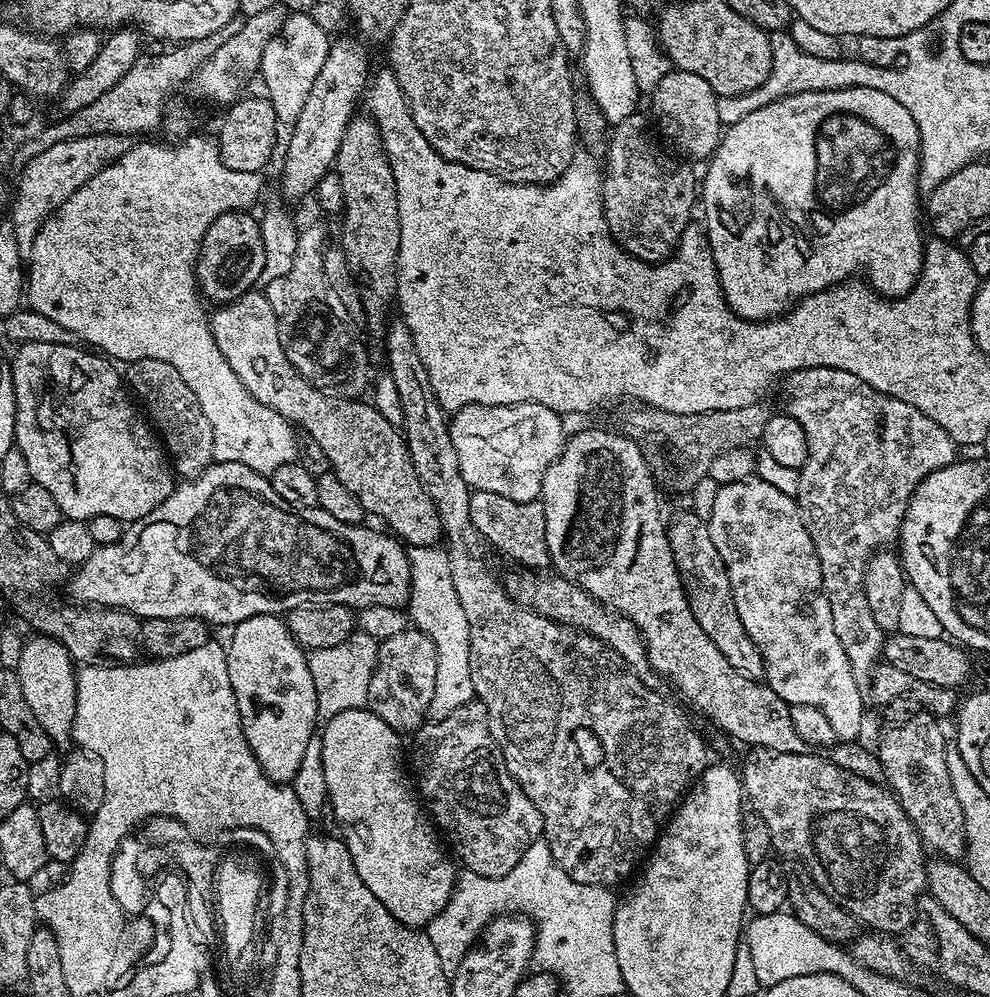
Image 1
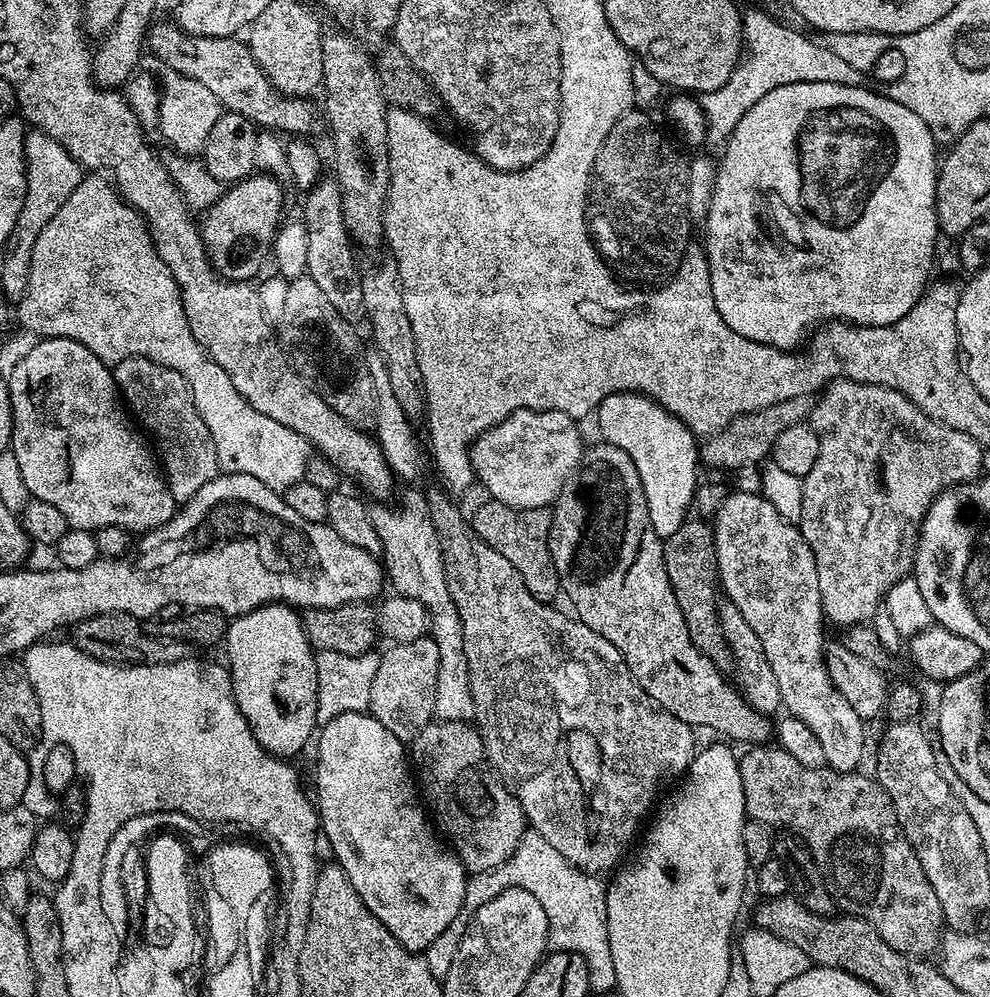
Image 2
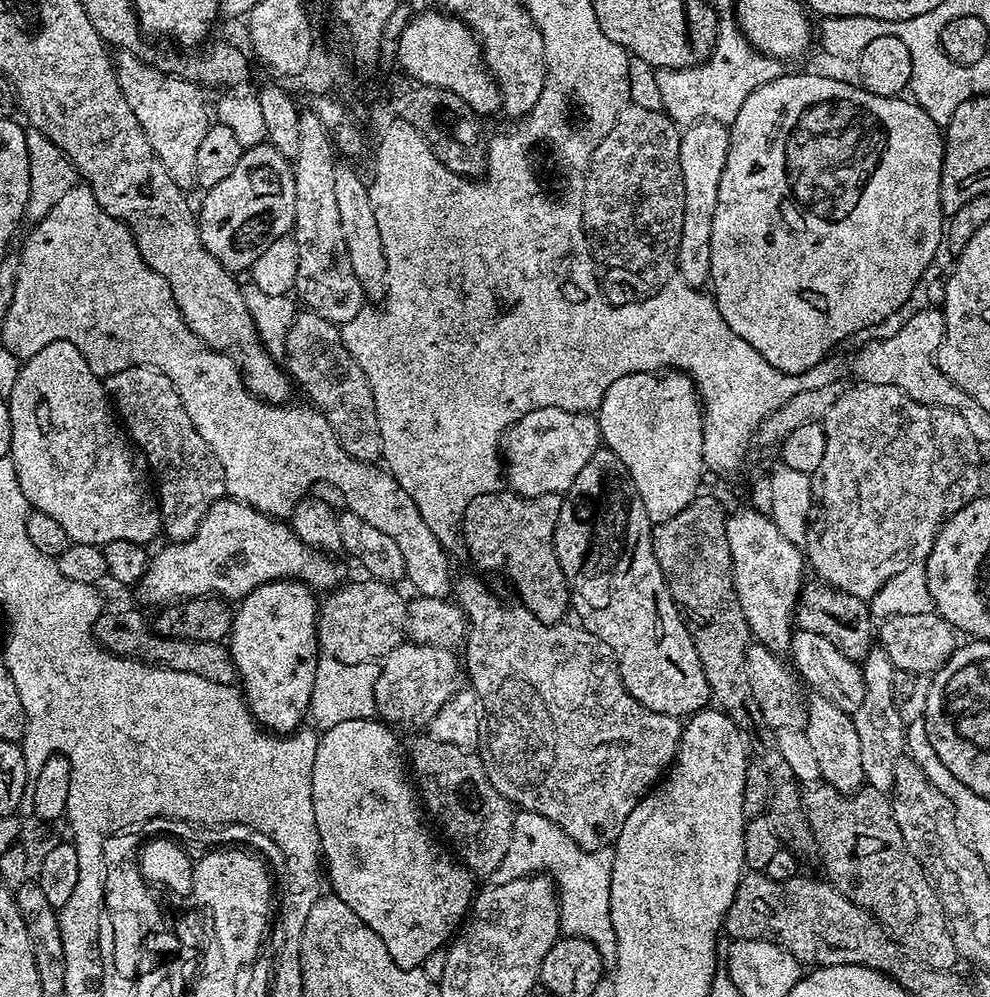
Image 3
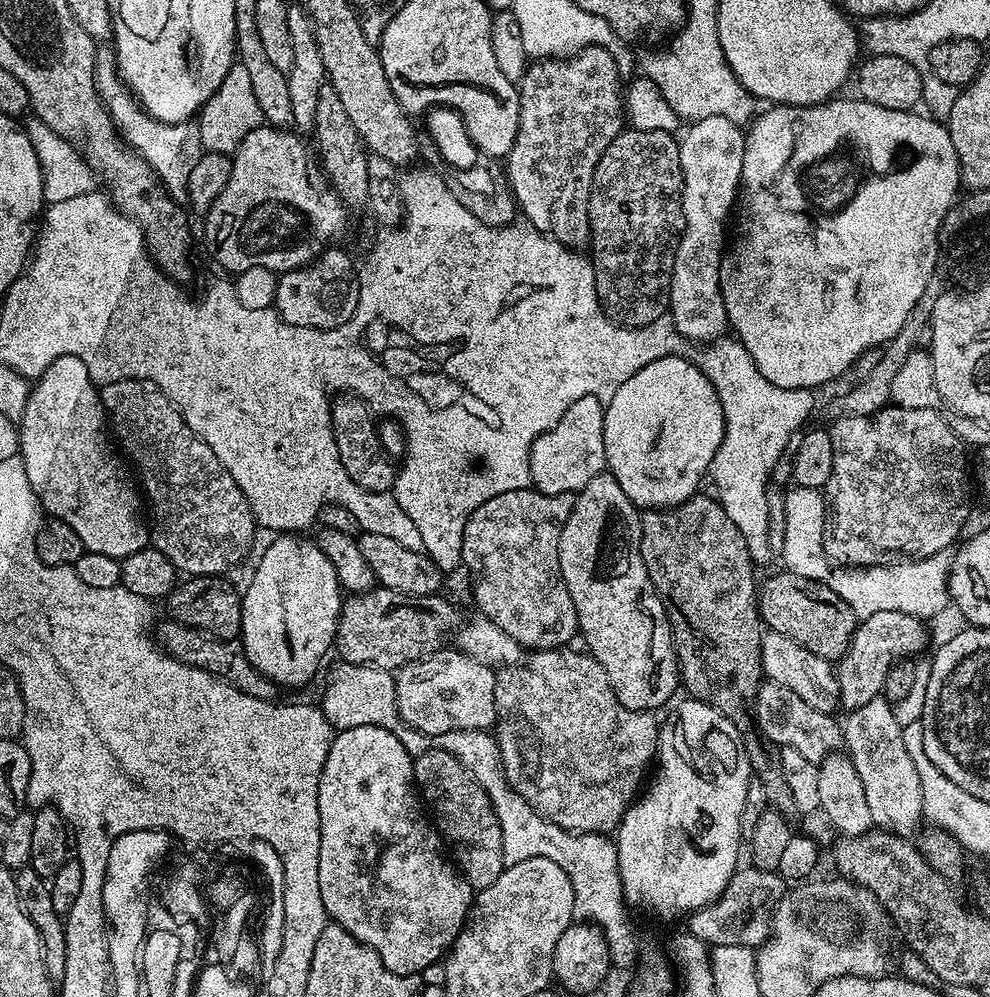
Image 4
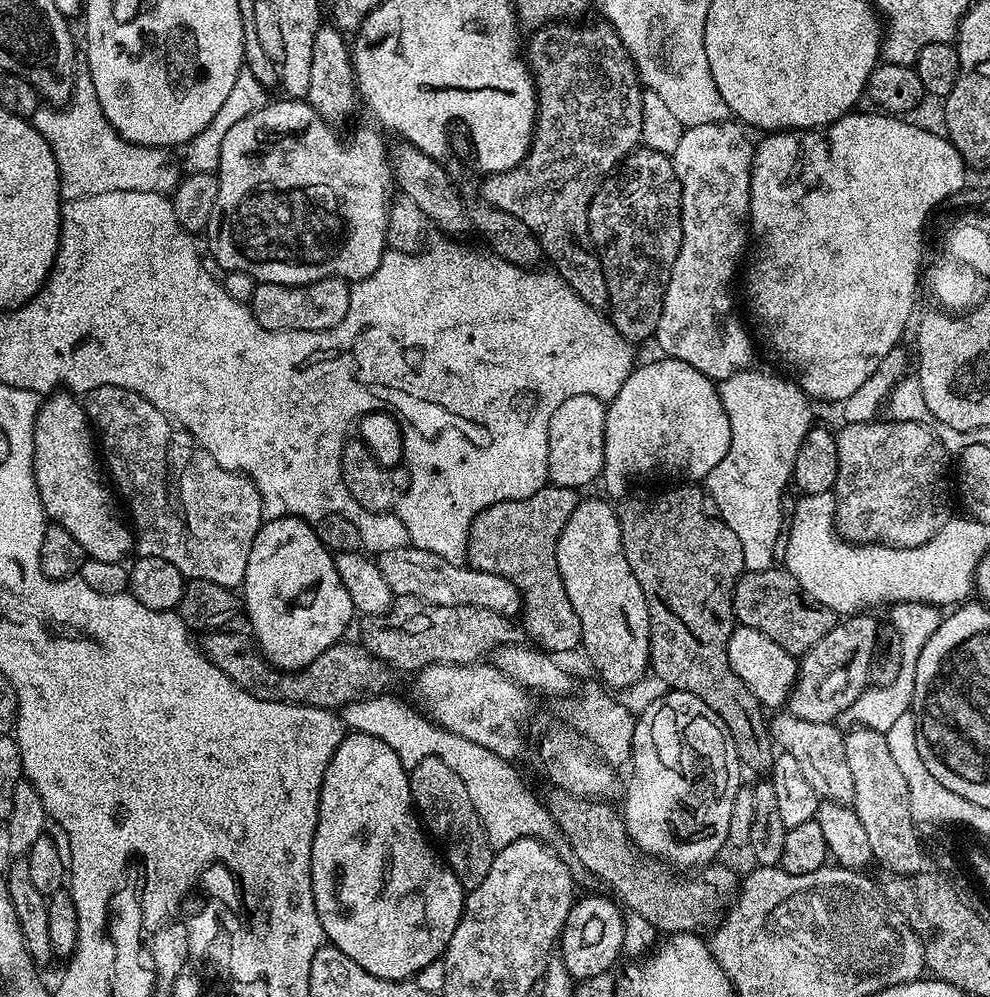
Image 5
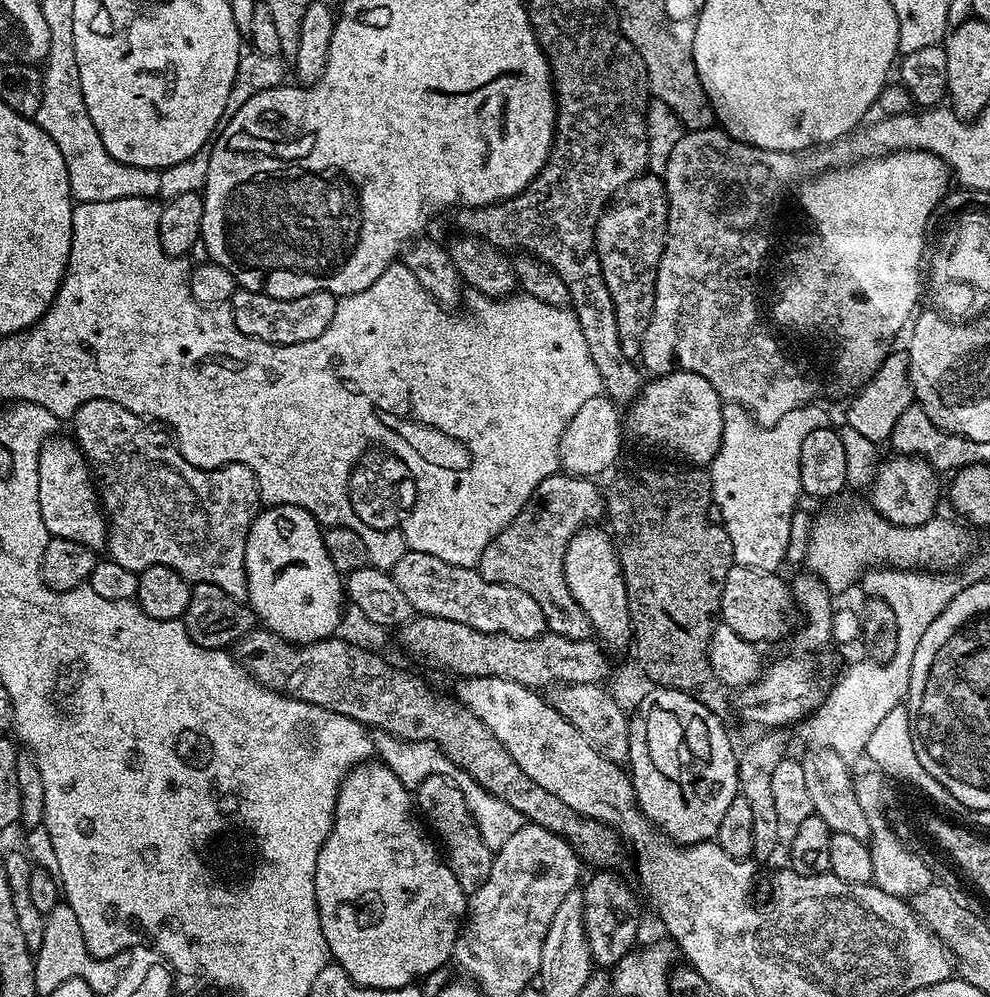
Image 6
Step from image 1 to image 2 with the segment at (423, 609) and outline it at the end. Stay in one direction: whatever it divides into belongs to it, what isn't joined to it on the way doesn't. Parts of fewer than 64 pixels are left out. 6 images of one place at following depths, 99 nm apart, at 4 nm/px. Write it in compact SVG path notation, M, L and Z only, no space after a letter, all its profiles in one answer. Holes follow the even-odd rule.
M408 488L404 492L404 508L388 506L384 502L373 503L368 513L370 522L374 522L374 530L378 530L387 579L396 583L395 591L399 595L409 596L428 609L430 638L438 646L435 719L471 721L476 715L476 707L474 694L470 694L470 670L466 666L462 618L458 618L458 606L454 598L450 598L450 586L446 586L444 552L428 513L428 497L423 491L420 493Z

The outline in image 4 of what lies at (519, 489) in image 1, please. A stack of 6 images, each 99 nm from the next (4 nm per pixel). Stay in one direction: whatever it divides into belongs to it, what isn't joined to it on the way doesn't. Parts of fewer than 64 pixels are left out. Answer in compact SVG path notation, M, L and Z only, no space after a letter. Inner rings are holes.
M596 396L578 398L562 418L533 442L530 450L530 474L536 491L542 494L578 493L586 482L605 471L604 409Z

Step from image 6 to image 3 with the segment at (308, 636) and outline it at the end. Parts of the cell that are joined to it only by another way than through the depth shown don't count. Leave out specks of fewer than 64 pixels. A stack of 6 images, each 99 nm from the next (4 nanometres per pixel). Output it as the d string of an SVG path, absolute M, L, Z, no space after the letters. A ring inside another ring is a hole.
M275 580L245 596L234 612L230 651L244 682L242 695L256 721L272 734L297 731L310 712L315 670L322 655L316 596L298 580Z

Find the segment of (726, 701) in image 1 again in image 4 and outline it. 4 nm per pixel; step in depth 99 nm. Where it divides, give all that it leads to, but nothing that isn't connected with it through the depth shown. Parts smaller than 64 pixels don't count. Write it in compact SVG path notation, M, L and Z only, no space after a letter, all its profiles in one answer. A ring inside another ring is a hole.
M607 470L590 478L575 497L574 510L570 510L570 518L566 518L562 526L558 558L560 573L574 602L579 635L588 643L585 644L587 651L600 663L602 670L606 670L606 678L610 678L610 686L622 706L635 712L657 710L675 694L676 688L678 692L681 687L680 663L676 661L664 600L656 592L654 582L650 582L646 562L642 562L639 546L641 509L626 498L626 490L618 486Z

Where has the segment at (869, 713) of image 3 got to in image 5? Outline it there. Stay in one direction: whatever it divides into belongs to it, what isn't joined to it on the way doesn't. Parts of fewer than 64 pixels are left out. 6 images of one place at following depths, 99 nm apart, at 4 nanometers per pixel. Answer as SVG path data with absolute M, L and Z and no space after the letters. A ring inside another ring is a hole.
M853 727L844 737L846 763L850 765L850 775L854 778L854 798L852 804L857 818L870 838L872 859L878 865L889 868L889 873L898 876L919 876L925 871L924 848L916 833L917 821L912 819L906 778L890 755L887 735L869 728Z

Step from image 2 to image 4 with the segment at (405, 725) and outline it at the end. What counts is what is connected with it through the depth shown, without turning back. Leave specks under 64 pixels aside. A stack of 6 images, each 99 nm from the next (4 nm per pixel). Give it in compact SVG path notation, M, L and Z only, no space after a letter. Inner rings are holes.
M448 646L438 652L431 652L420 660L411 660L405 668L395 673L398 714L409 728L427 736L457 732L458 730L488 730L496 722L496 699L494 686L496 672L491 667L476 662L455 647Z

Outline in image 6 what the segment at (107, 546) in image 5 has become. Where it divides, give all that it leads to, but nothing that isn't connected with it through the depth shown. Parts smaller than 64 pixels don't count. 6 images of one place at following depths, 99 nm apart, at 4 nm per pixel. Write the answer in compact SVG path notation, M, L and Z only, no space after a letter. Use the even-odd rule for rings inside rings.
M53 438L40 451L38 466L34 470L38 486L38 506L42 510L45 533L52 538L66 538L93 550L107 545L110 531L108 521L98 499L88 462L75 439Z

